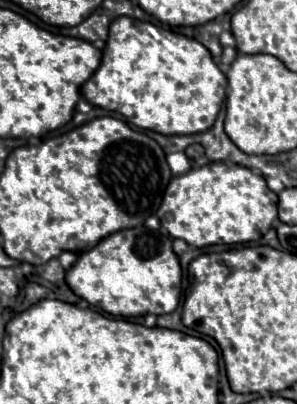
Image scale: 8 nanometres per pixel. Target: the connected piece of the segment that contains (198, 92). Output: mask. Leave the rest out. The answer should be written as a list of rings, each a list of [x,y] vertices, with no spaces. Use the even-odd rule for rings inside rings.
[[[120,16],[110,24],[102,64],[90,80],[82,86],[82,96],[104,110],[122,114],[138,128],[154,130],[160,134],[196,134],[212,128],[218,110],[226,98],[226,76],[214,64],[210,52],[194,38],[186,38],[168,28],[150,22],[140,22],[130,16]]]

